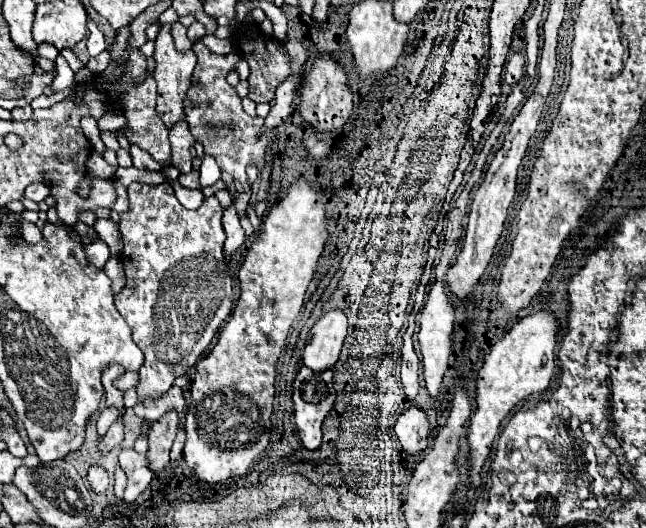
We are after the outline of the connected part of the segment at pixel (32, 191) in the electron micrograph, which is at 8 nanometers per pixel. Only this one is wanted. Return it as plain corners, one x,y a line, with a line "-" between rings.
36,182
36,184
30,184
26,186
26,192
24,192
30,200
34,200
36,203
46,200
46,196
50,194
50,186
44,184
44,182

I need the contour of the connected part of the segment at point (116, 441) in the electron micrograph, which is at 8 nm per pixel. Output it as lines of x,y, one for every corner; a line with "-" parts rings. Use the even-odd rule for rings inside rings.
120,418
118,422
114,422
114,424
110,426
110,430
106,432
106,436
100,440
100,444
98,444
100,454
108,454
112,448
120,446
122,438
124,438
124,422
122,422
122,418

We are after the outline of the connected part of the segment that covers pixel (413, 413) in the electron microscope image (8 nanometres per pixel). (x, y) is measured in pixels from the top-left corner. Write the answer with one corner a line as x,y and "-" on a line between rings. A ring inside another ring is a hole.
412,406
398,418
394,432
396,432
402,448
408,454
418,454
418,452
426,450
426,446
428,446
430,424
428,424
426,414
420,408

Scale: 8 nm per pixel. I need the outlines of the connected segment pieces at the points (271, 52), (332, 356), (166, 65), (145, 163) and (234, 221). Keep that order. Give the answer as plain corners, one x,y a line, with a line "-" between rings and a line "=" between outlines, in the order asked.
240,24
234,34
232,34
232,40
234,40
234,46
240,50
242,58
246,58
246,62
250,64
250,76
248,76
248,86
250,86
250,92
248,92
248,98
256,104
260,102
270,102
274,100
274,92
276,88
290,76
290,56
284,48
282,42
270,38
270,36
264,36
258,26
246,26
246,24
=
332,310
324,314
310,330
312,340
304,348
302,362
314,372
332,368
340,356
346,338
346,328
348,328
348,320
344,312
=
160,24
158,36
156,36
156,46
154,46
154,60
156,60
156,68
154,68
154,80
158,82
158,114
164,120
164,124
168,128
172,128
178,120
184,120
184,98
190,86
190,76
194,72
196,66
196,54
194,50
186,50
186,52
178,52
174,48
174,38
170,32
170,24
=
130,144
130,156
134,160
134,166
140,168
140,170
142,168
146,168
146,170
162,170
162,166
156,164
154,158
146,150
142,150
140,146
136,146
136,144
=
230,204
226,210
224,210
224,216
222,216
222,226
224,226
224,232
226,232
226,244
224,244
224,252
226,254
232,254
236,248
240,248
246,240
244,236
244,230
240,226
240,220
238,220
238,214
236,214
236,208
234,204

